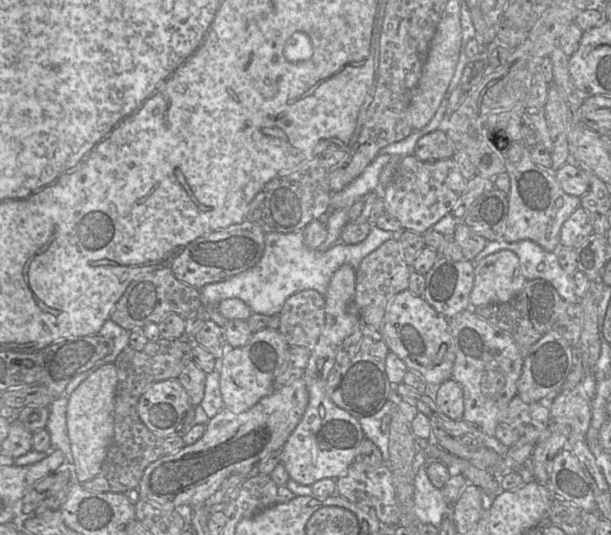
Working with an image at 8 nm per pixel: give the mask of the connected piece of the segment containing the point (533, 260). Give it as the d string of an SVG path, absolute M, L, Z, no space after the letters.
M504 240L488 241L473 262L477 263L486 256L501 250L512 251L518 256L521 273L527 280L543 279L549 282L566 302L580 302L574 293L573 278L561 267L556 254L544 250L530 240L511 243Z

